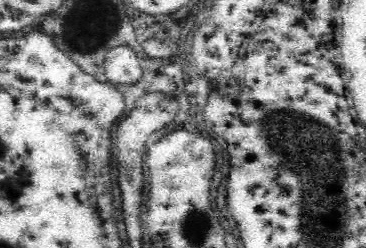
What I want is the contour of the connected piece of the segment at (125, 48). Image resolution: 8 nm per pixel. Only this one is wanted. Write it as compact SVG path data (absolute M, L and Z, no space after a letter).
M117 45L105 53L107 77L113 83L135 83L141 77L141 63L129 45Z

